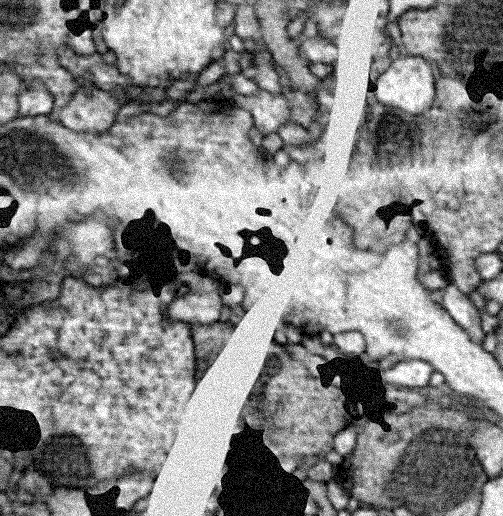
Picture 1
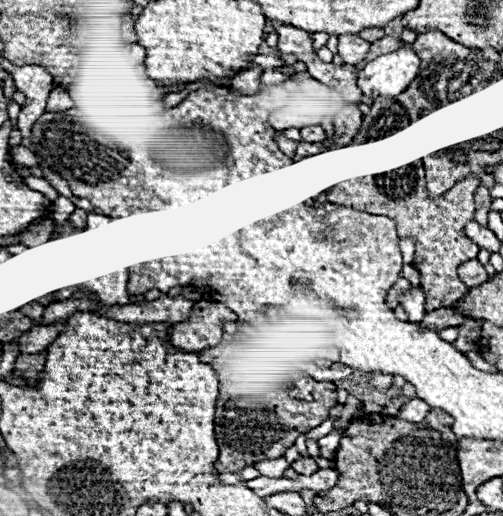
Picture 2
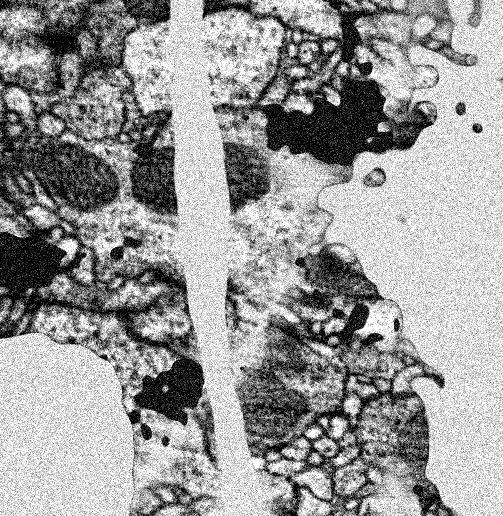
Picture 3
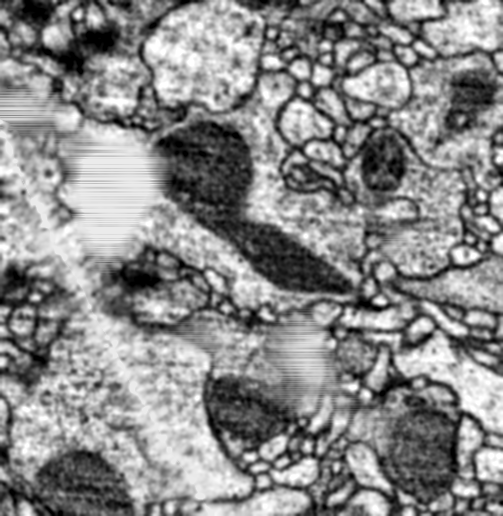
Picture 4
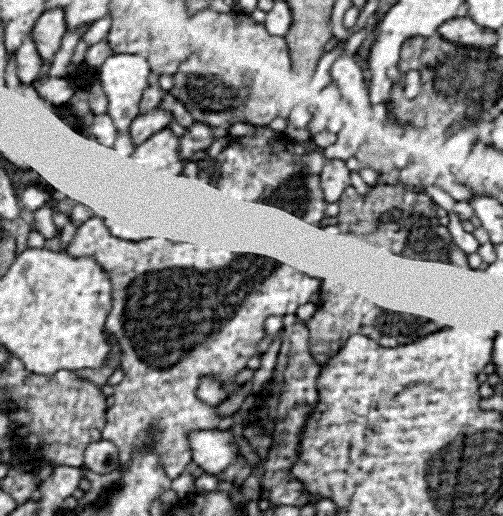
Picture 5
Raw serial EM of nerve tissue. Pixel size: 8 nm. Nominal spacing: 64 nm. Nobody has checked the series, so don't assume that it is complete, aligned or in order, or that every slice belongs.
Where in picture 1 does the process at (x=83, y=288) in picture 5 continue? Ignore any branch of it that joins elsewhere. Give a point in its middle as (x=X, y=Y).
(x=160, y=32)

